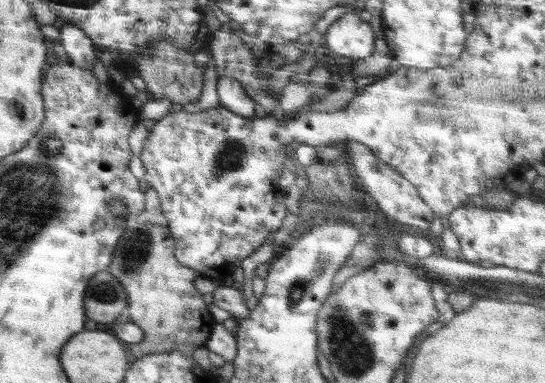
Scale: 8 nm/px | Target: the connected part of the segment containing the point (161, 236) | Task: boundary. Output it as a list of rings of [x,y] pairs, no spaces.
[[[145,186],[145,206],[141,214],[124,218],[126,228],[106,269],[120,281],[128,292],[130,320],[144,332],[144,340],[130,343],[130,352],[137,360],[148,353],[162,353],[178,349],[192,356],[196,348],[204,346],[217,323],[209,315],[208,305],[196,288],[194,279],[200,274],[176,260],[174,237],[161,209],[156,190]]]

